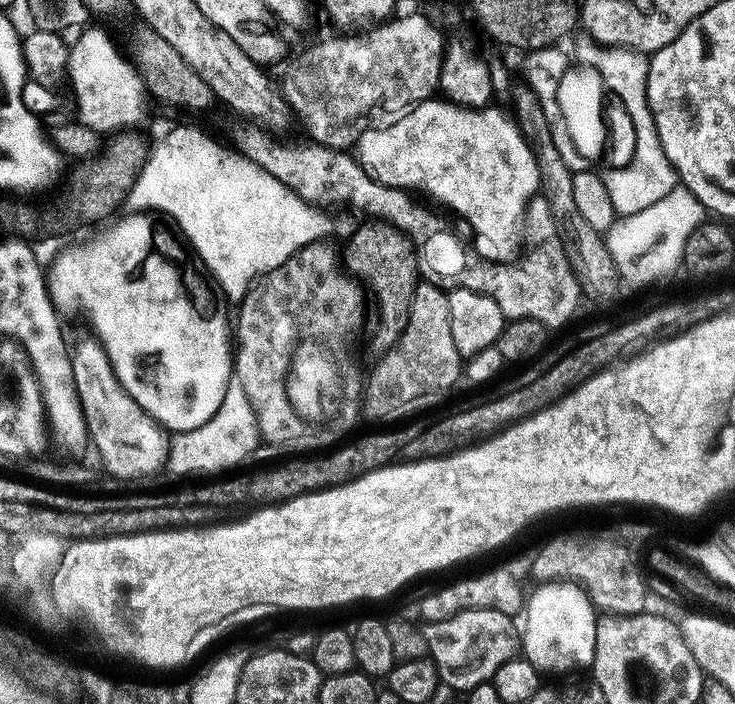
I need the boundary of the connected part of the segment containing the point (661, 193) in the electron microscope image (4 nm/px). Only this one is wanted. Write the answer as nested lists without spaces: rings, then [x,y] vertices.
[[[581,34],[576,40],[576,52],[580,55],[579,63],[592,68],[604,81],[608,92],[618,94],[626,106],[626,114],[630,114],[630,122],[634,122],[634,152],[628,164],[620,167],[609,167],[604,176],[604,192],[612,203],[617,217],[638,214],[638,210],[646,210],[646,206],[654,206],[661,198],[666,198],[670,190],[678,186],[676,167],[666,156],[662,148],[660,135],[656,129],[656,119],[648,105],[648,62],[649,57],[633,48],[623,46],[605,46],[597,43],[588,34]]]

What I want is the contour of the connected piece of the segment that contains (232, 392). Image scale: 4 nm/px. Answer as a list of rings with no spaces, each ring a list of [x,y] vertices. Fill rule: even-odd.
[[[242,386],[238,388],[228,388],[226,390],[228,400],[222,398],[222,406],[214,410],[214,414],[202,426],[194,430],[177,432],[171,437],[168,448],[167,471],[172,471],[176,476],[200,476],[196,478],[212,478],[217,474],[224,474],[227,468],[236,468],[252,451],[256,448],[256,443],[261,443],[259,425],[256,423],[256,412],[252,409],[252,403],[246,398],[246,393]]]

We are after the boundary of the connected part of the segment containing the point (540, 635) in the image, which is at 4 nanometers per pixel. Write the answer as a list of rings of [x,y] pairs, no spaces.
[[[564,578],[541,583],[527,597],[523,616],[522,656],[541,673],[587,669],[591,665],[596,649],[598,612],[592,597],[580,584]]]

